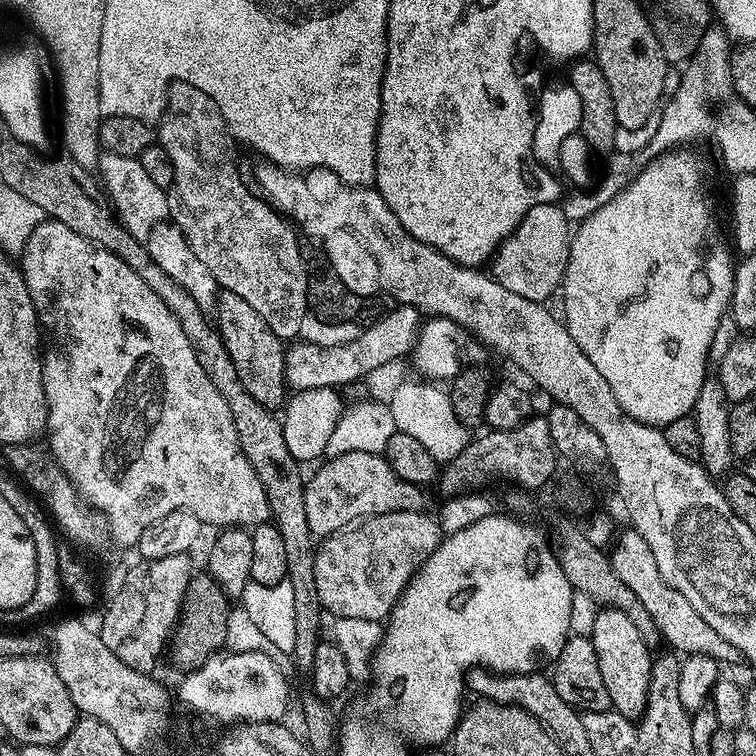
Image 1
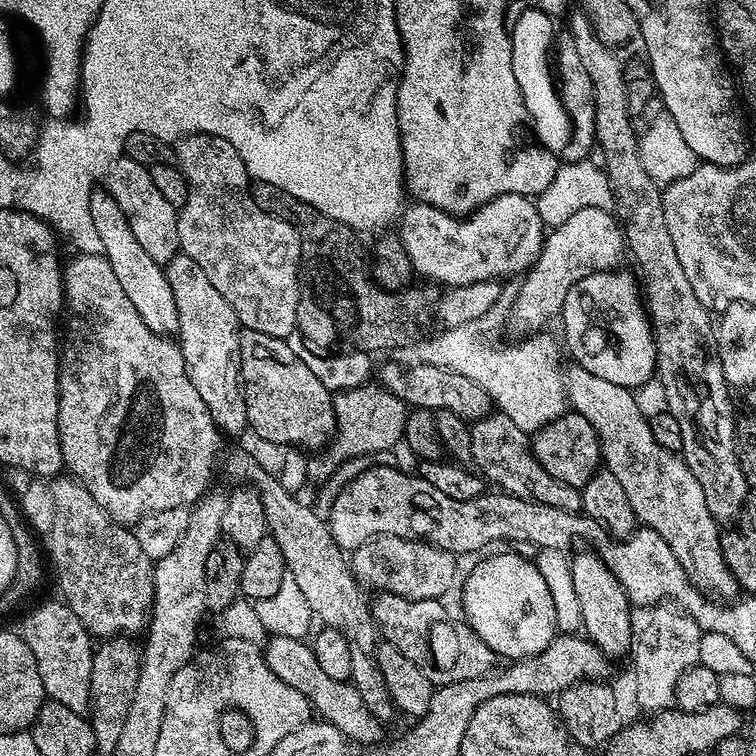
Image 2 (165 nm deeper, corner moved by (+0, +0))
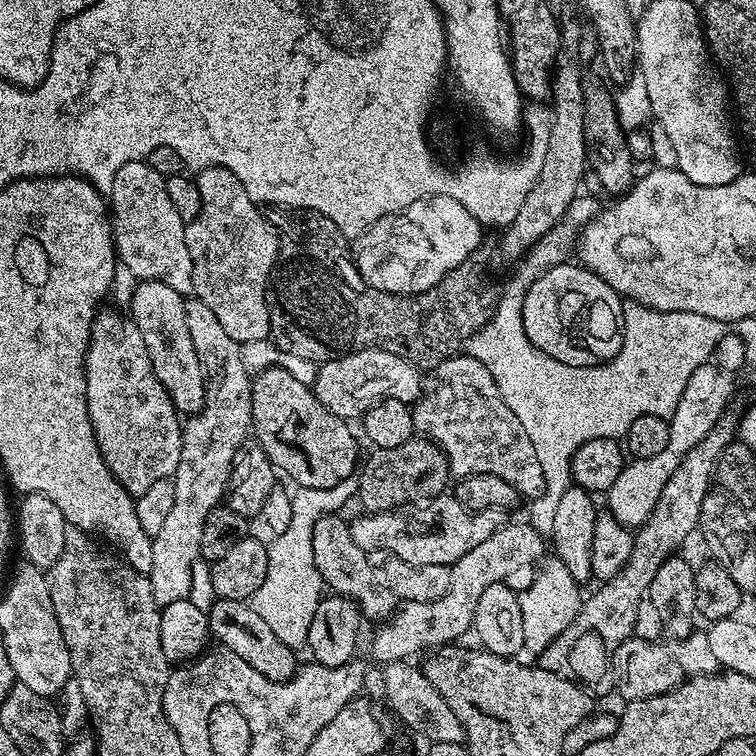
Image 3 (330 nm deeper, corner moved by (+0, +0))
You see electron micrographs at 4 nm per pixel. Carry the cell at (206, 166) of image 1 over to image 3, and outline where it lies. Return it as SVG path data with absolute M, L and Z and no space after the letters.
M201 168L194 176L198 194L202 194L202 210L198 218L184 225L186 250L190 250L192 259L192 292L195 299L206 302L214 310L214 318L222 322L222 330L230 334L239 345L269 339L272 323L268 313L268 279L278 263L282 252L279 235L267 215L252 201L250 194L225 168Z

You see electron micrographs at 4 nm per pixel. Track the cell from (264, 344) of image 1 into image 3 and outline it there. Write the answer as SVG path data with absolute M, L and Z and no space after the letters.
M271 366L255 373L254 379L252 380L252 432L254 433L255 443L262 446L262 450L270 458L273 468L279 470L283 475L285 472L294 483L301 484L305 490L338 486L338 482L354 476L358 468L358 460L356 464L356 440L352 437L352 432L348 428L351 428L349 421L342 419L340 416L330 414L330 410L326 410L326 406L322 406L322 402L318 402L315 391L309 385L298 382L298 379L294 378L294 375L291 374L287 367L277 368L277 366Z

